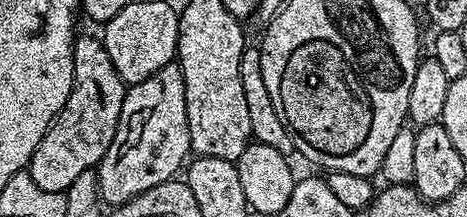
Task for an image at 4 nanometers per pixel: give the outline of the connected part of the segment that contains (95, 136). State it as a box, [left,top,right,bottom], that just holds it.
[28,36,128,193]

